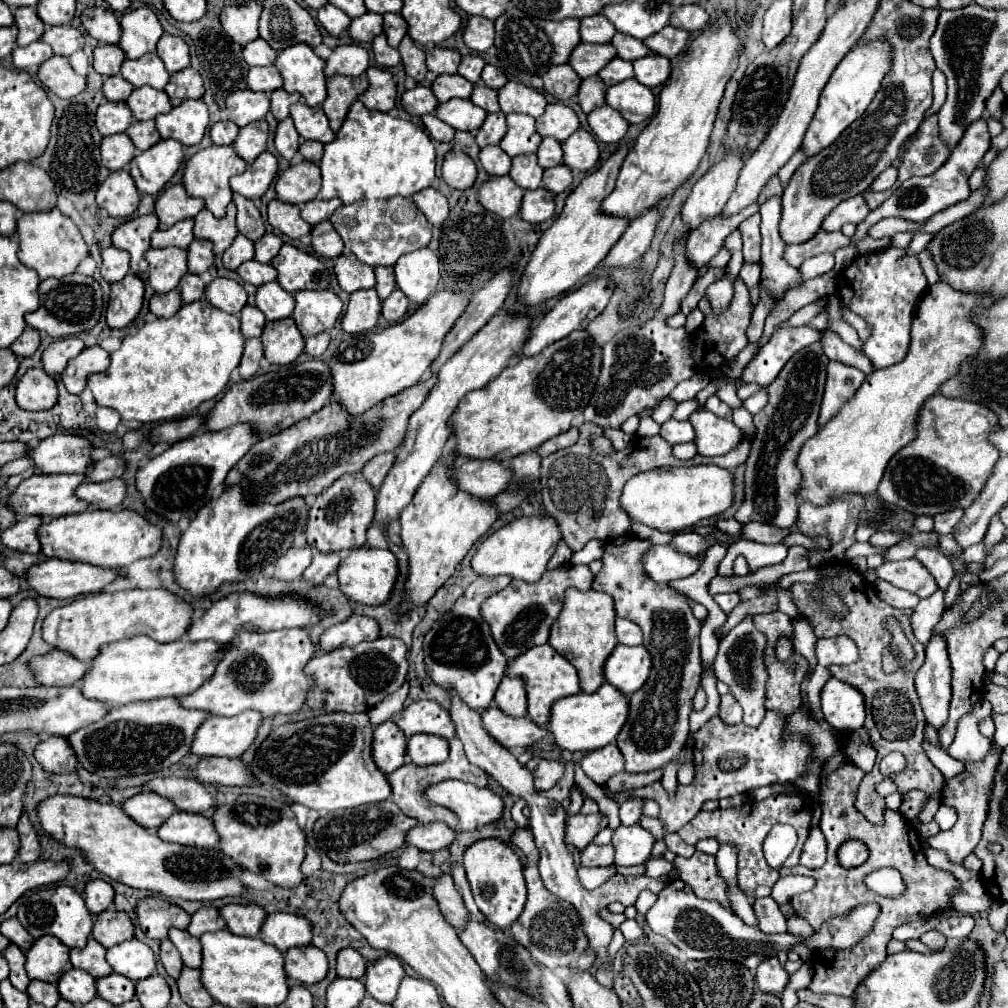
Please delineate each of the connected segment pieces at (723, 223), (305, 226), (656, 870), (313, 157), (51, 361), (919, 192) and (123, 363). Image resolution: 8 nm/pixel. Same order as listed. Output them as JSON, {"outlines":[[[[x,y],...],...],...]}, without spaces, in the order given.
{"outlines":[[[[758,204],[756,206],[748,206],[748,210],[742,210],[740,214],[732,216],[732,218],[712,218],[712,222],[704,222],[704,226],[700,226],[700,230],[692,230],[686,236],[686,260],[696,268],[704,268],[716,254],[718,250],[724,246],[724,240],[728,234],[732,234],[746,218],[750,218],[752,214],[758,212]]],[[[272,200],[268,204],[268,222],[278,228],[282,234],[298,240],[304,234],[310,234],[312,226],[300,218],[300,208],[294,204],[286,204],[282,200]]],[[[656,858],[656,860],[650,860],[646,862],[646,876],[652,876],[652,878],[666,878],[672,870],[672,864],[664,858]]],[[[304,142],[300,146],[300,154],[308,160],[308,162],[314,162],[318,164],[322,160],[322,154],[324,154],[324,146],[320,142]]],[[[76,336],[52,342],[42,354],[42,364],[44,364],[46,374],[50,374],[50,376],[60,374],[66,368],[68,360],[76,358],[82,350],[84,350],[84,342]]],[[[986,118],[976,120],[972,126],[968,126],[968,132],[964,132],[964,140],[960,140],[960,146],[956,146],[952,156],[934,174],[924,176],[924,178],[906,180],[880,208],[872,210],[866,216],[866,222],[870,222],[870,226],[872,226],[880,218],[886,218],[886,216],[900,216],[900,218],[908,218],[914,222],[926,222],[934,214],[966,200],[970,196],[968,178],[974,172],[974,168],[980,164],[984,152],[990,148],[988,138],[990,138],[990,134],[988,134],[988,126],[986,126]]],[[[210,302],[182,304],[182,308],[168,320],[154,320],[144,324],[144,328],[122,340],[122,348],[110,354],[108,374],[90,374],[88,388],[92,390],[98,406],[114,408],[124,422],[164,422],[174,418],[190,416],[202,402],[216,398],[228,384],[232,370],[240,364],[244,352],[244,336],[240,332],[238,316],[226,314],[214,308]]]]}

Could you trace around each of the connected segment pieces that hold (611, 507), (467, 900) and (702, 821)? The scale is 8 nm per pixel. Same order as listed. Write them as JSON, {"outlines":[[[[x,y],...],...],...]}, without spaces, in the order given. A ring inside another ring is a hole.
{"outlines":[[[[580,422],[578,430],[580,430],[580,438],[574,446],[568,446],[564,450],[558,450],[558,452],[542,458],[542,464],[540,464],[542,504],[548,512],[548,516],[552,516],[558,522],[564,542],[574,552],[580,550],[592,538],[612,540],[616,536],[624,536],[630,532],[632,522],[630,522],[628,514],[624,514],[624,510],[620,510],[620,506],[618,506],[620,490],[624,488],[624,482],[628,478],[632,478],[644,470],[652,470],[656,466],[696,466],[696,464],[704,464],[704,462],[716,464],[726,470],[734,470],[736,466],[746,462],[748,450],[750,450],[750,440],[744,438],[728,454],[714,456],[714,458],[696,454],[690,460],[678,460],[672,454],[672,444],[664,442],[664,438],[660,438],[660,436],[640,438],[638,436],[638,440],[632,440],[626,450],[616,452],[612,456],[600,456],[590,446],[590,434],[600,434],[596,424]]],[[[452,862],[452,878],[454,878],[456,888],[462,892],[464,904],[466,904],[468,912],[472,914],[472,918],[474,918],[474,920],[478,920],[478,922],[482,922],[482,924],[488,924],[488,920],[484,918],[484,914],[480,914],[480,910],[478,910],[478,908],[476,908],[476,904],[474,904],[474,898],[472,898],[472,892],[470,892],[470,886],[468,886],[468,880],[466,880],[466,874],[464,874],[462,864]]],[[[796,790],[794,794],[772,794],[766,800],[744,800],[744,804],[738,808],[726,808],[726,810],[718,808],[714,812],[702,810],[700,814],[696,814],[692,818],[692,822],[688,822],[684,828],[680,828],[678,834],[686,844],[692,844],[692,846],[702,838],[714,838],[720,844],[734,844],[736,848],[740,848],[740,870],[738,870],[740,890],[750,898],[758,898],[758,896],[768,896],[774,882],[780,878],[778,870],[770,868],[764,860],[764,854],[762,854],[764,838],[776,824],[790,824],[792,828],[796,828],[798,844],[796,844],[794,852],[788,856],[788,860],[784,862],[784,866],[796,866],[800,850],[810,832],[810,820],[812,820],[810,798],[808,798],[808,794]]]]}

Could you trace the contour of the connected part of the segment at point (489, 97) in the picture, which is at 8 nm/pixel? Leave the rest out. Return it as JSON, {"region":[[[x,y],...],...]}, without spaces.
{"region":[[[476,84],[476,90],[472,92],[472,98],[470,98],[476,106],[484,108],[486,112],[500,112],[500,106],[498,106],[498,92],[484,86],[484,84]]]}

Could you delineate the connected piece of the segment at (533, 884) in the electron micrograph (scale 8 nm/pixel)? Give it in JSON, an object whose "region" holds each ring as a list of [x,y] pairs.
{"region":[[[518,828],[512,836],[512,844],[516,844],[528,858],[528,866],[524,868],[524,878],[528,886],[528,900],[526,906],[512,924],[512,934],[516,942],[520,942],[538,964],[544,964],[546,968],[554,970],[558,966],[570,966],[584,954],[584,934],[580,934],[580,920],[576,918],[576,910],[572,906],[560,902],[554,894],[548,894],[546,886],[540,880],[540,874],[536,870],[536,844],[532,842],[530,828]]]}

